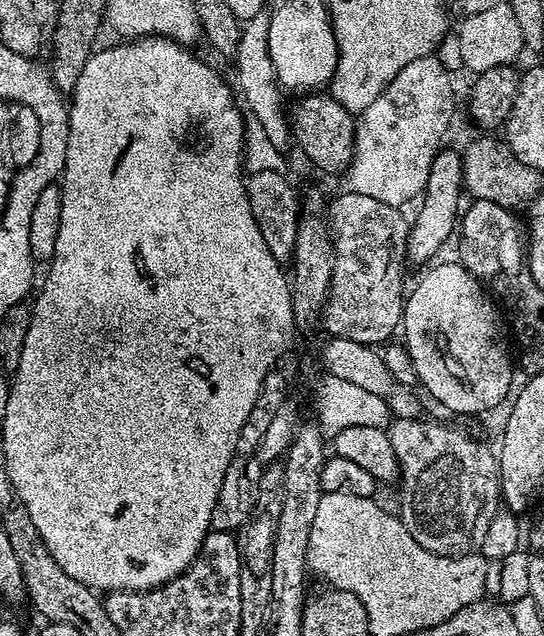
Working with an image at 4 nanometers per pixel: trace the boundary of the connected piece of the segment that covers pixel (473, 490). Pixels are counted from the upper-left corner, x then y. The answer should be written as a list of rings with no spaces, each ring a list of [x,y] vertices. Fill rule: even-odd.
[[[396,418],[395,421],[387,427],[386,433],[390,444],[394,448],[394,456],[400,465],[400,472],[398,475],[398,487],[400,486],[400,510],[398,509],[398,517],[400,522],[406,528],[406,532],[410,532],[410,536],[414,536],[414,540],[422,548],[426,548],[426,552],[437,554],[439,558],[461,558],[467,554],[473,553],[473,544],[479,544],[484,541],[488,526],[492,523],[493,518],[497,517],[498,510],[496,505],[500,506],[501,488],[500,488],[500,468],[498,465],[497,455],[494,450],[487,446],[484,442],[479,442],[476,438],[471,438],[464,430],[455,430],[452,426],[447,426],[444,422],[422,422],[423,420],[417,419],[402,419]],[[464,530],[464,538],[468,542],[456,542],[460,538],[460,533]]]

